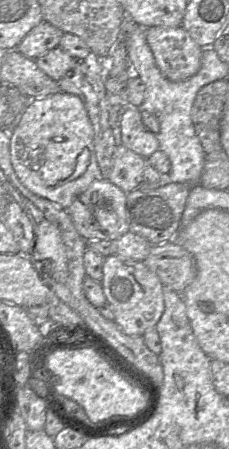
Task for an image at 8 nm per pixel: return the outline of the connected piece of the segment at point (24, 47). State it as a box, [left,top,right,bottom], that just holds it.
[16,21,64,59]

